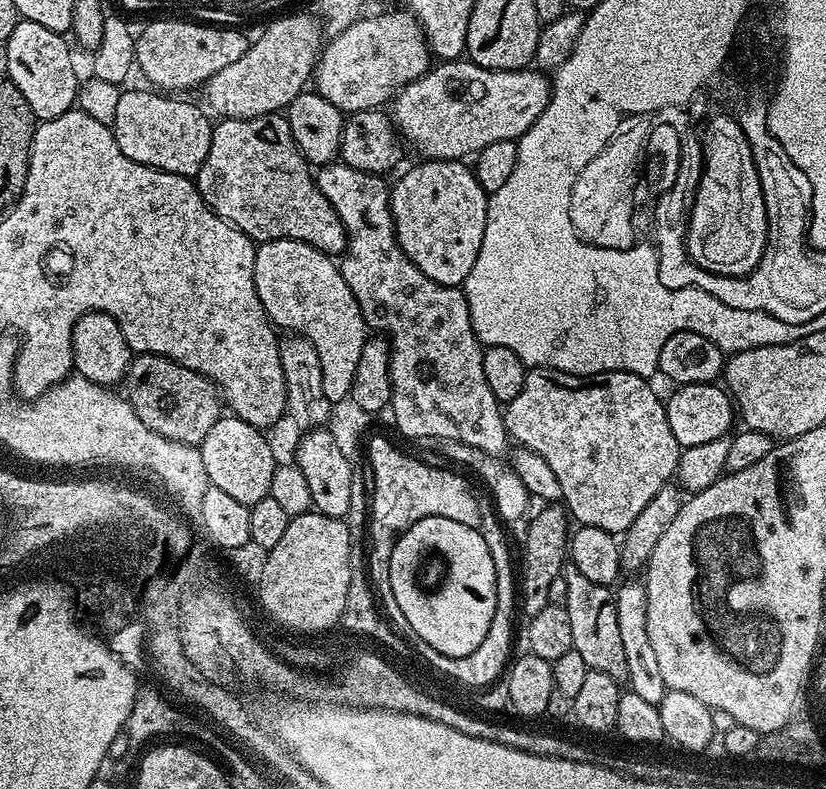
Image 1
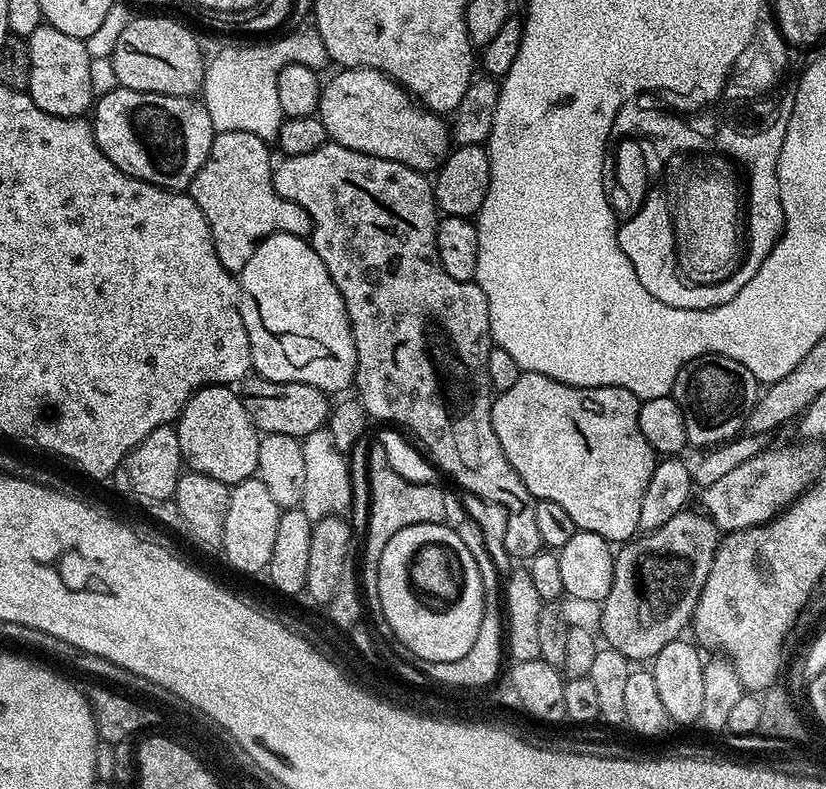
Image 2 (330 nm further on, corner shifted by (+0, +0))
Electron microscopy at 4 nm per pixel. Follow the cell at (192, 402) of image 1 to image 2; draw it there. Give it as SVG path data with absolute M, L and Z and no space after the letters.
M259 378L245 379L243 388L244 408L261 433L303 438L325 427L330 419L329 397L321 388L306 386L302 382L274 382Z

